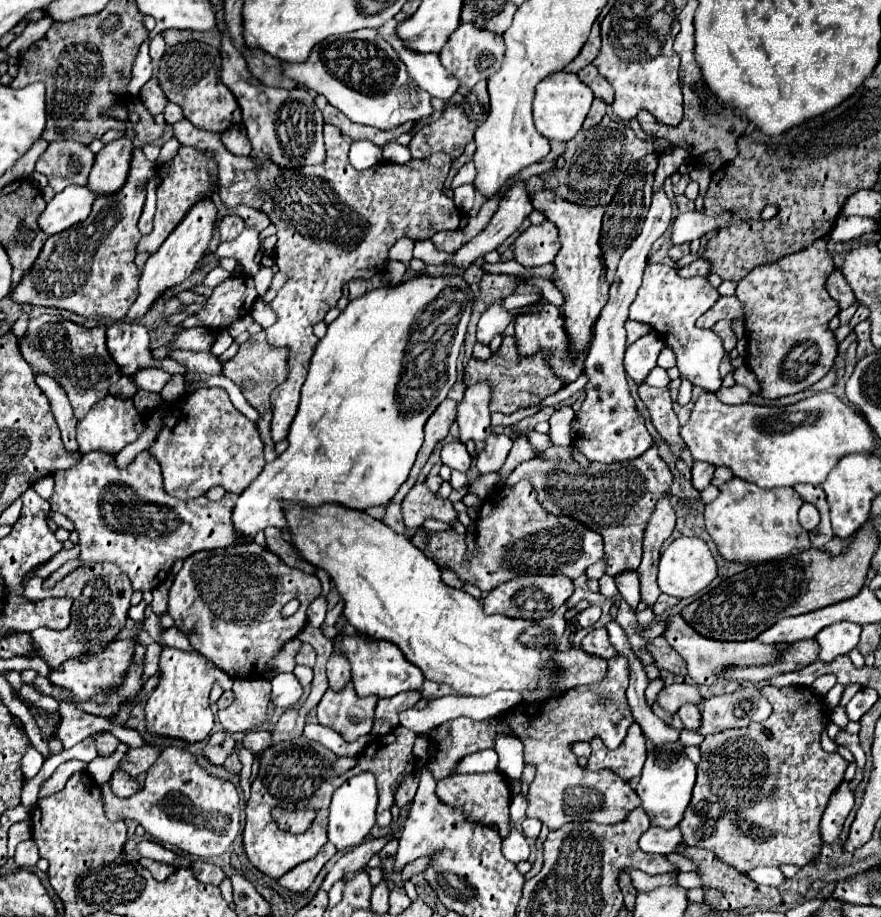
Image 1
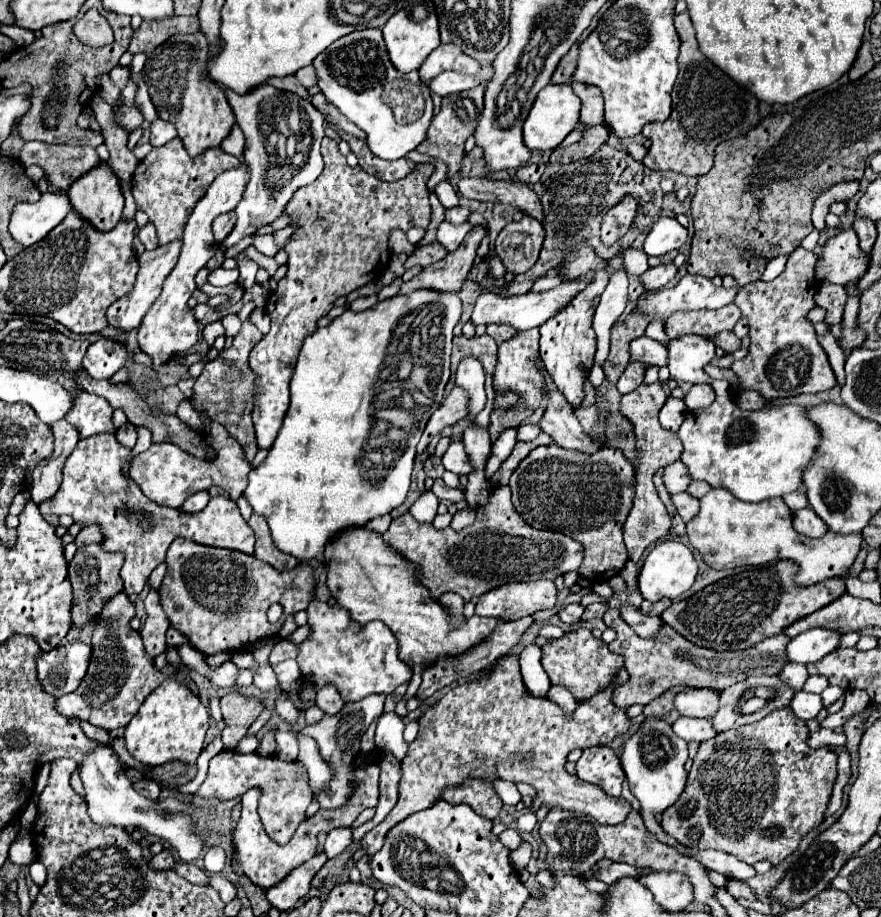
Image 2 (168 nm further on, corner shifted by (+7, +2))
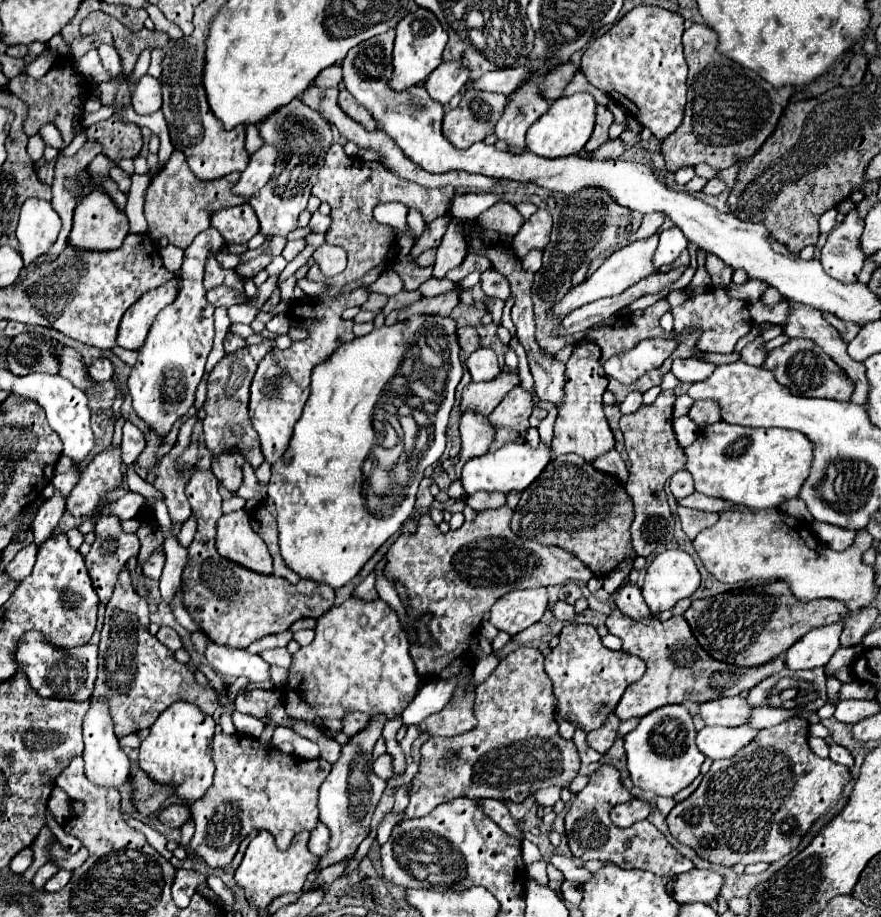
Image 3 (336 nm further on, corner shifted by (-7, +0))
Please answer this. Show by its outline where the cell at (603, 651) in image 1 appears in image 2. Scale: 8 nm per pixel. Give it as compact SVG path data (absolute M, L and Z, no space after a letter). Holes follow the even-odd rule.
M588 629L568 631L568 633L564 633L564 637L548 641L546 645L542 645L540 661L542 661L544 671L550 677L550 683L566 687L578 703L594 697L596 693L600 693L606 687L610 687L616 673L624 667L624 659L618 653L612 653L602 639L592 637L592 633Z

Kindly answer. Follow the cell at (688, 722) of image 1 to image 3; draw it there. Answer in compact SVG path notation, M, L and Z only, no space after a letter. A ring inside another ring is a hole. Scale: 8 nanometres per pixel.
M740 725L740 727L702 727L696 735L698 749L710 759L724 759L742 749L758 731Z

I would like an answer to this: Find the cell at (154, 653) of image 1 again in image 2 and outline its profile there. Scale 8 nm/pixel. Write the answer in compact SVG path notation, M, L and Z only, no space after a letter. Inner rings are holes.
M150 591L144 605L146 605L148 619L146 619L144 627L140 629L140 635L144 639L146 651L150 655L160 655L166 651L166 629L170 623L162 611L158 591Z

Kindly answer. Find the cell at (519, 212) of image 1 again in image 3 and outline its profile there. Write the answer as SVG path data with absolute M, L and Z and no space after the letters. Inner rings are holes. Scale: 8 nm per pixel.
M456 283L452 291L448 293L442 293L442 295L436 295L436 297L422 297L418 299L416 303L408 305L408 307L402 307L402 309L394 309L392 313L388 313L386 317L386 323L396 323L396 321L402 321L402 319L408 319L416 313L434 313L434 315L450 315L452 309L460 303L460 293L462 293L462 287Z

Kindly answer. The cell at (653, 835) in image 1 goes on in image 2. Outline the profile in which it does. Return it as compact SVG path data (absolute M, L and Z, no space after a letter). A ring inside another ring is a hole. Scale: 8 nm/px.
M694 851L696 857L704 867L722 873L728 879L750 879L756 875L754 867L738 861L736 857L724 853L724 851Z

